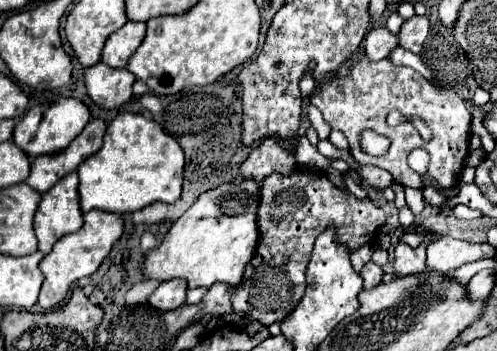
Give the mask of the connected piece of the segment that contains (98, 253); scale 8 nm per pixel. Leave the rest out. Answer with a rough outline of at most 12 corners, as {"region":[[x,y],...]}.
{"region":[[102,210],[62,236],[40,262],[38,304],[60,306],[72,282],[90,276],[124,232]]}

